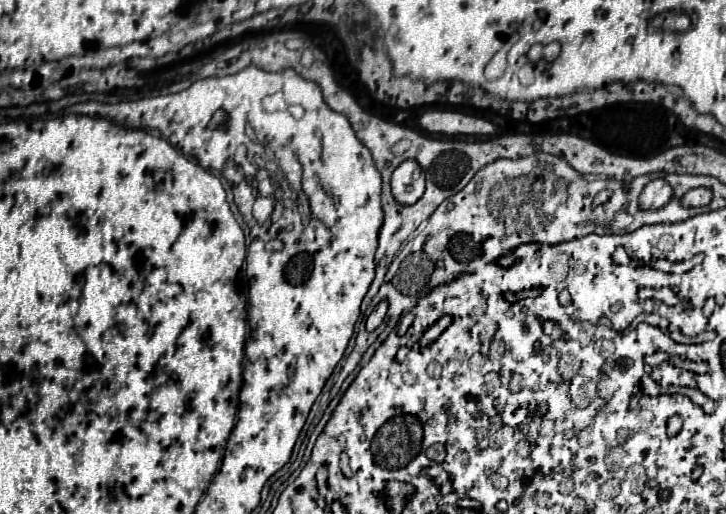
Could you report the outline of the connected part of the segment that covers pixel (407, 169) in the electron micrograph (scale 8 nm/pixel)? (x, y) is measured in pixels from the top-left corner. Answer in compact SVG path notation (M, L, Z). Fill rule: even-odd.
M403 161L391 177L393 197L401 205L413 205L425 191L425 175L417 161Z

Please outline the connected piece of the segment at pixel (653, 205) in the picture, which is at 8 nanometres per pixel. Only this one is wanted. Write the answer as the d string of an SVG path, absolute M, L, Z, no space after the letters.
M657 177L645 185L645 189L639 197L639 205L641 205L641 209L661 209L671 199L671 193L673 191L667 185L667 181Z

